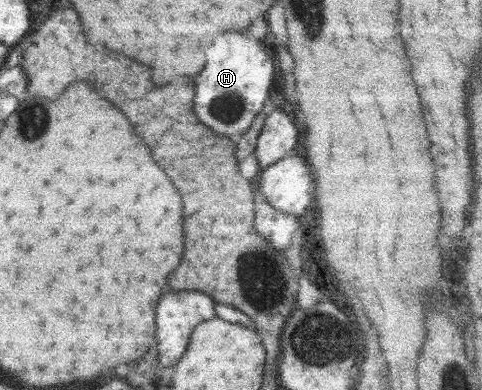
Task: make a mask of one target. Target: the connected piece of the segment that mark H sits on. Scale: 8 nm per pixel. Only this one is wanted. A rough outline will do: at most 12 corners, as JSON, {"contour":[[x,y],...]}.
{"contour":[[248,30],[206,48],[199,122],[244,134],[264,108],[276,59]]}

